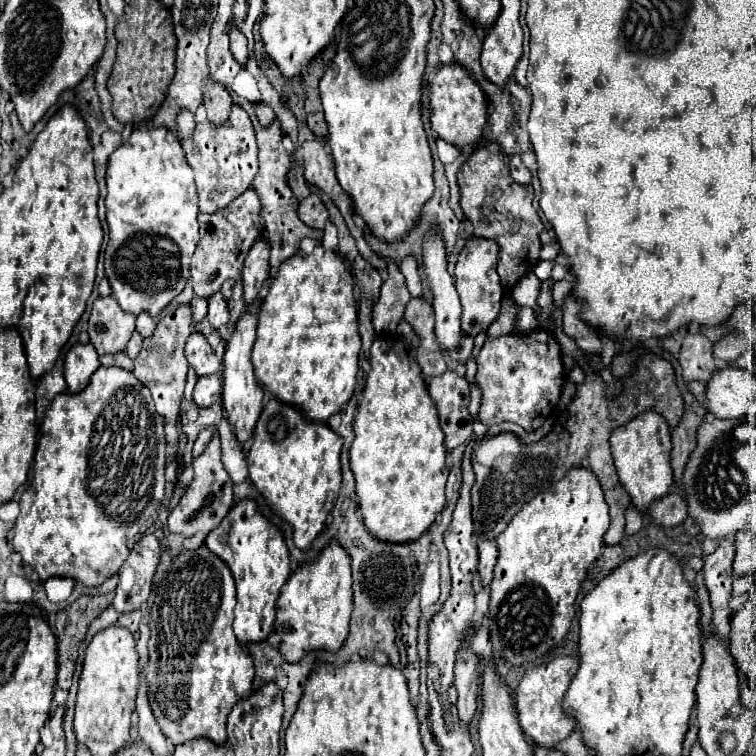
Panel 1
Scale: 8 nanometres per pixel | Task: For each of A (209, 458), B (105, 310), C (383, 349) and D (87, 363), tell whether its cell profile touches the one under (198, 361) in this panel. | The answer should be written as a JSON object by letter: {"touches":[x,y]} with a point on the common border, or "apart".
{"A":"apart","B":"apart","C":"apart","D":"apart"}

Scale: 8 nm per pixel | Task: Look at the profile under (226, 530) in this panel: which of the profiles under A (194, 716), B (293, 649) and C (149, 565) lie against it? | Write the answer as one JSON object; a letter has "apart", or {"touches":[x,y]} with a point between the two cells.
{"A":{"touches":[235,591]},"B":{"touches":[277,600]},"C":"apart"}

